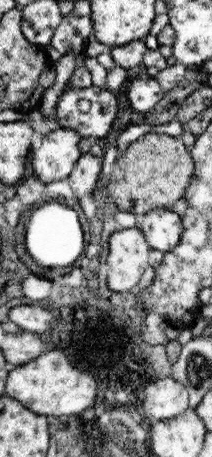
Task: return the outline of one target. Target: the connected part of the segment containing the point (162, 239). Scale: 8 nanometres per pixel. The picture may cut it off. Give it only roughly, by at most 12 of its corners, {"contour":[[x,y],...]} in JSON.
{"contour":[[172,209],[143,216],[140,230],[152,249],[167,253],[184,229]]}

